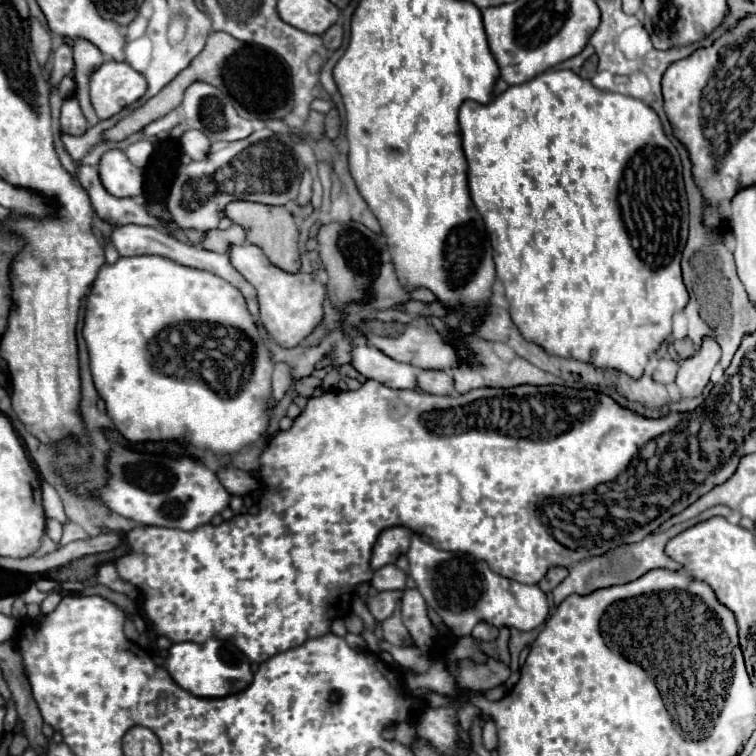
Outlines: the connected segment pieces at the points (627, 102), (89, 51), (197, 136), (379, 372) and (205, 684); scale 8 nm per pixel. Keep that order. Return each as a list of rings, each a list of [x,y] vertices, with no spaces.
[[[551,70],[535,76],[529,82],[509,86],[491,104],[465,100],[459,110],[459,124],[463,132],[463,150],[469,162],[471,198],[489,232],[497,278],[501,278],[505,286],[509,312],[521,334],[527,340],[543,346],[549,354],[591,362],[597,368],[617,368],[633,378],[639,378],[647,366],[649,354],[657,350],[659,344],[671,334],[671,316],[677,310],[683,310],[689,302],[679,266],[689,226],[683,166],[677,148],[665,136],[657,112],[643,100],[597,90],[591,80],[583,80],[573,70]]]
[[[81,38],[73,42],[73,52],[75,52],[75,76],[73,78],[77,84],[75,96],[81,104],[81,110],[87,118],[87,122],[91,126],[95,126],[99,122],[99,118],[89,100],[89,78],[91,78],[93,70],[97,70],[97,66],[103,64],[103,54],[89,40],[81,40]]]
[[[189,130],[181,136],[181,144],[183,144],[183,152],[191,158],[191,160],[201,160],[205,158],[205,154],[209,152],[209,138],[205,138],[205,134],[201,134],[199,130]]]
[[[367,344],[353,348],[353,366],[365,376],[373,378],[389,388],[415,388],[417,368],[397,362],[377,348]]]
[[[211,638],[203,644],[195,642],[173,644],[169,648],[167,670],[183,690],[201,698],[225,698],[227,694],[239,692],[243,686],[249,688],[253,682],[253,670],[249,658],[233,642],[217,638]]]

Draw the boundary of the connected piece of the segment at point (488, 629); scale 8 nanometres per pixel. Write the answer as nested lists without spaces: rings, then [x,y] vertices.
[[[479,622],[473,628],[473,638],[481,640],[481,642],[493,642],[493,640],[497,640],[497,636],[499,636],[499,630],[495,626],[485,624],[485,622]]]

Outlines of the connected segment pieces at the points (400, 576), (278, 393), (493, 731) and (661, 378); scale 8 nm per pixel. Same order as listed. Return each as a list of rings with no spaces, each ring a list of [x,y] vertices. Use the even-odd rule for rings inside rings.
[[[389,564],[389,566],[375,570],[371,584],[377,590],[403,590],[405,580],[407,580],[407,574],[403,570],[399,570],[395,564]]]
[[[285,362],[275,364],[275,370],[273,370],[273,398],[281,400],[291,384],[293,384],[293,374],[291,374],[289,364],[285,364]]]
[[[491,720],[483,726],[483,744],[487,750],[493,750],[497,744],[497,728],[495,728],[495,722]]]
[[[661,358],[657,370],[653,372],[653,378],[655,378],[657,382],[661,382],[661,384],[669,384],[669,382],[675,380],[677,370],[679,370],[679,364],[677,364],[675,360],[671,360],[671,358]]]

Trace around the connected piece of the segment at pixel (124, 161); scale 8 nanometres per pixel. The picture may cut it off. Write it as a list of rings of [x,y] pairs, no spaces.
[[[109,150],[103,154],[99,176],[105,190],[117,198],[133,198],[143,192],[141,170],[133,166],[121,150]]]

